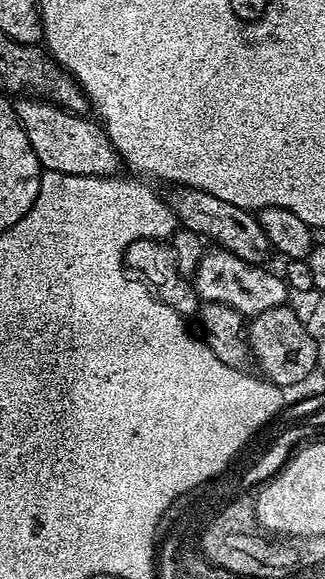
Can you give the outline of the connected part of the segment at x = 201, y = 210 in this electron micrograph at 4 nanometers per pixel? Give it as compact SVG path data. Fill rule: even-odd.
M176 188L173 190L176 191L170 196L167 195L166 201L176 214L177 223L183 229L199 234L201 238L215 244L219 249L229 250L234 256L238 256L238 260L246 260L255 266L265 265L269 261L267 258L273 257L274 251L270 240L266 236L266 232L262 232L262 224L253 211L238 208L238 204L230 204L226 200L222 200L205 190L194 190L191 188Z

